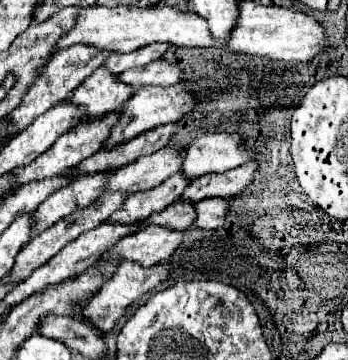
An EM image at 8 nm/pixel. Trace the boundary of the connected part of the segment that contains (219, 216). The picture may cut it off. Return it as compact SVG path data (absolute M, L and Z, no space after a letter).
M205 199L197 203L195 225L201 229L217 229L225 225L231 199Z

